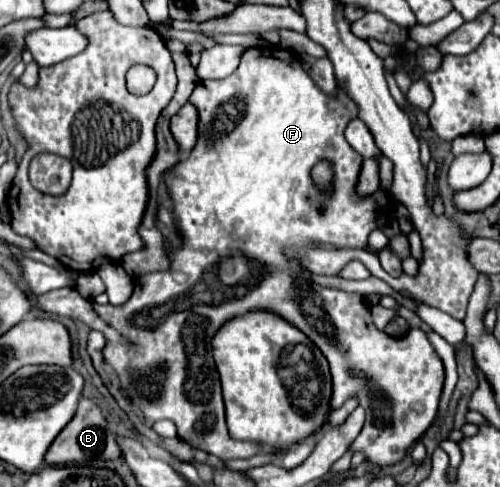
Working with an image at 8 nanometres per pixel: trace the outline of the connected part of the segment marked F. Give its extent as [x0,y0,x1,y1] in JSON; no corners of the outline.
[39,47,445,467]

